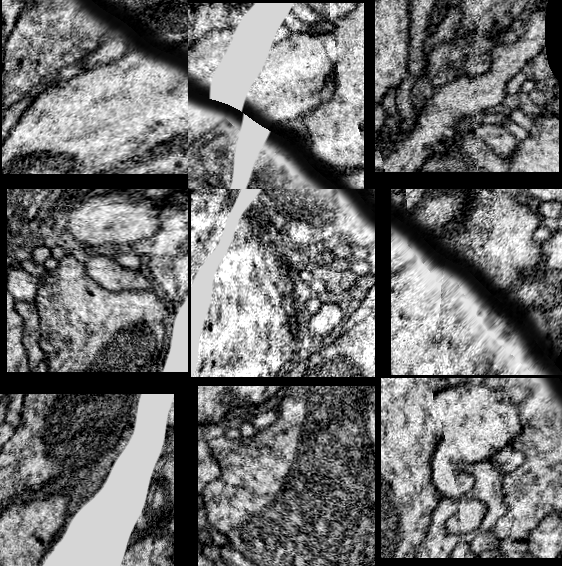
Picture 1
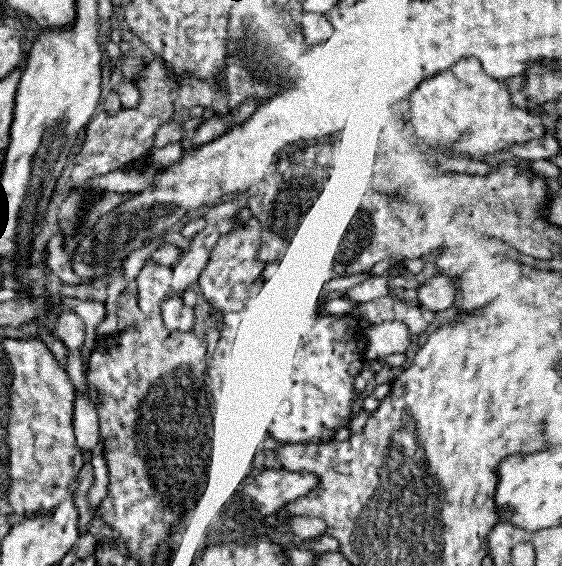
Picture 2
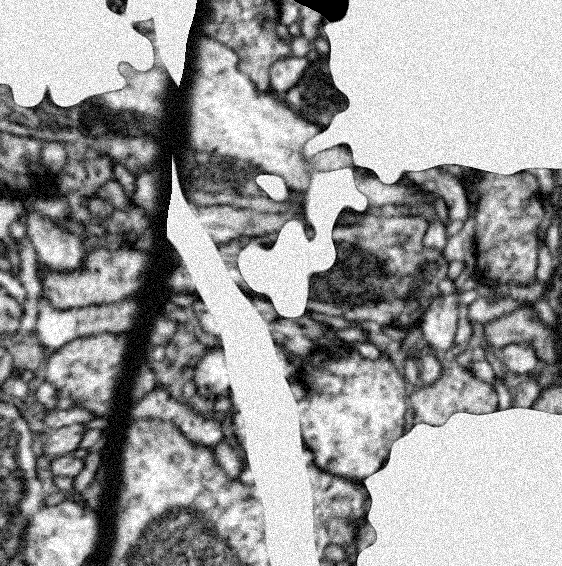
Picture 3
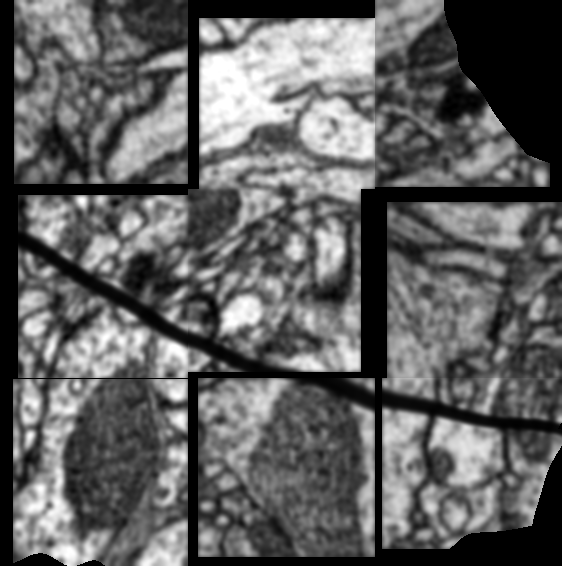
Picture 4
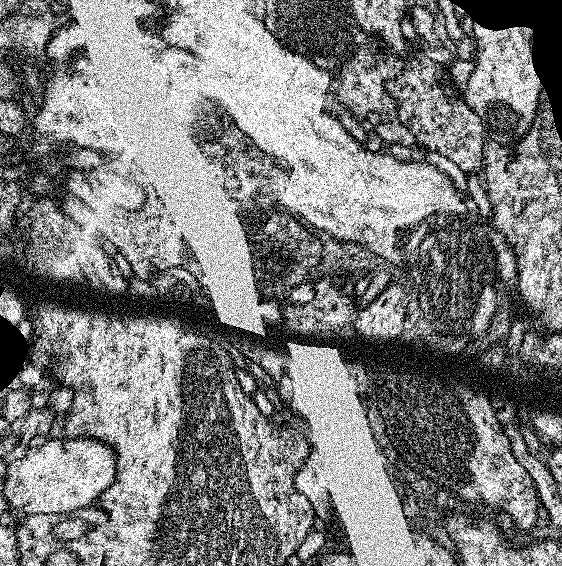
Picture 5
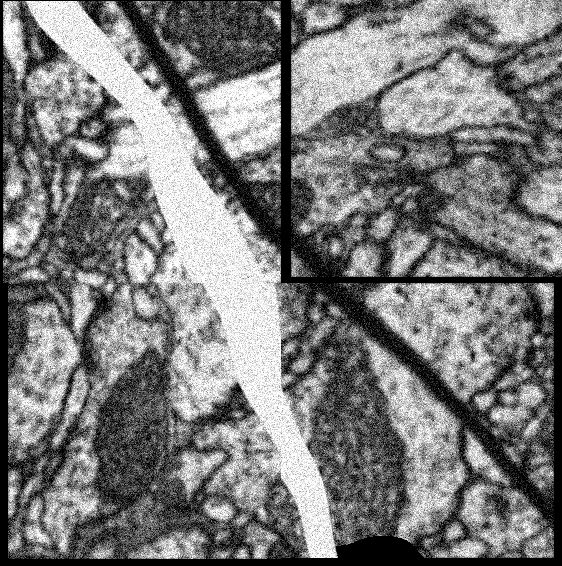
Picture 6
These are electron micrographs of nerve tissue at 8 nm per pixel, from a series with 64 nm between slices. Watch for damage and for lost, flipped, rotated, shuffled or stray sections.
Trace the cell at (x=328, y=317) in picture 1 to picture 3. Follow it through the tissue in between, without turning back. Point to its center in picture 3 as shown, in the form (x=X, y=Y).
(x=213, y=372)

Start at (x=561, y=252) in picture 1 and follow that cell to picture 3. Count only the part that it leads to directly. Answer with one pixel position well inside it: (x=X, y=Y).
(x=13, y=386)

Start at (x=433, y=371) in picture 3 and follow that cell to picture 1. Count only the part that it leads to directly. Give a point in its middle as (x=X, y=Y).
(x=110, y=275)

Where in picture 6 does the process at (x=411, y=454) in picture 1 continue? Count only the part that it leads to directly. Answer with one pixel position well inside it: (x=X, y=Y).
(x=361, y=450)

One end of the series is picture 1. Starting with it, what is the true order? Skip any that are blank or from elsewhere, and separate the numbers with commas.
1, 5, 6, 2, 4, 3

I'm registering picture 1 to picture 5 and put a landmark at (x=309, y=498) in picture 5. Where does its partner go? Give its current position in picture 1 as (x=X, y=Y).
(x=204, y=484)

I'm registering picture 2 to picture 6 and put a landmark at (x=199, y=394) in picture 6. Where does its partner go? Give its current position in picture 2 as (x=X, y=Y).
(x=303, y=414)

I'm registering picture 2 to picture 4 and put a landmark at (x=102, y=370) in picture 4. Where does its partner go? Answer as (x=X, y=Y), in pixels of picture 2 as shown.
(x=152, y=368)

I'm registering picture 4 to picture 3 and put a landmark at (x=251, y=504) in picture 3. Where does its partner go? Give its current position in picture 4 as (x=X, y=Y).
(x=242, y=393)

